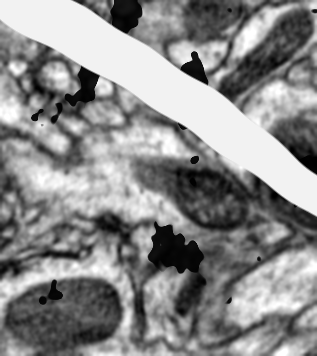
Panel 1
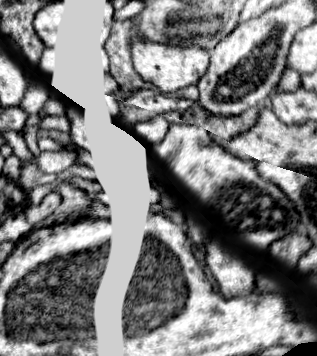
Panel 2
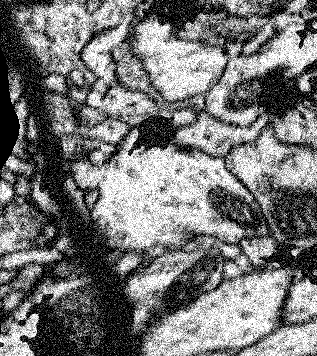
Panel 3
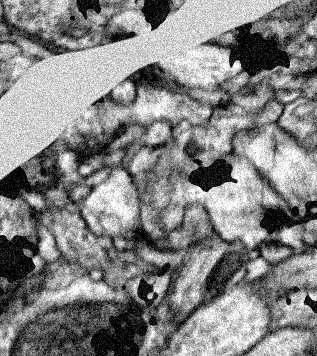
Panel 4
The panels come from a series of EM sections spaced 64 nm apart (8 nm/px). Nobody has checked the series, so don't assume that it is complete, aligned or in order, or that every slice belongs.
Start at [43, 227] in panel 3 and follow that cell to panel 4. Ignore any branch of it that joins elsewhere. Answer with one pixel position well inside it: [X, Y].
[5, 227]

